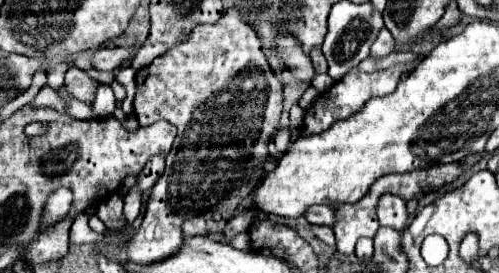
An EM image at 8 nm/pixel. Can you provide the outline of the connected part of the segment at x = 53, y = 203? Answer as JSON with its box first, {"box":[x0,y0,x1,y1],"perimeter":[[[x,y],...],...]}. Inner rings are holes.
{"box":[45,189,71,225],"perimeter":[[[57,189],[49,201],[47,201],[47,207],[45,207],[45,225],[51,225],[51,223],[57,223],[61,219],[65,219],[69,207],[71,207],[71,191],[69,189]]]}

